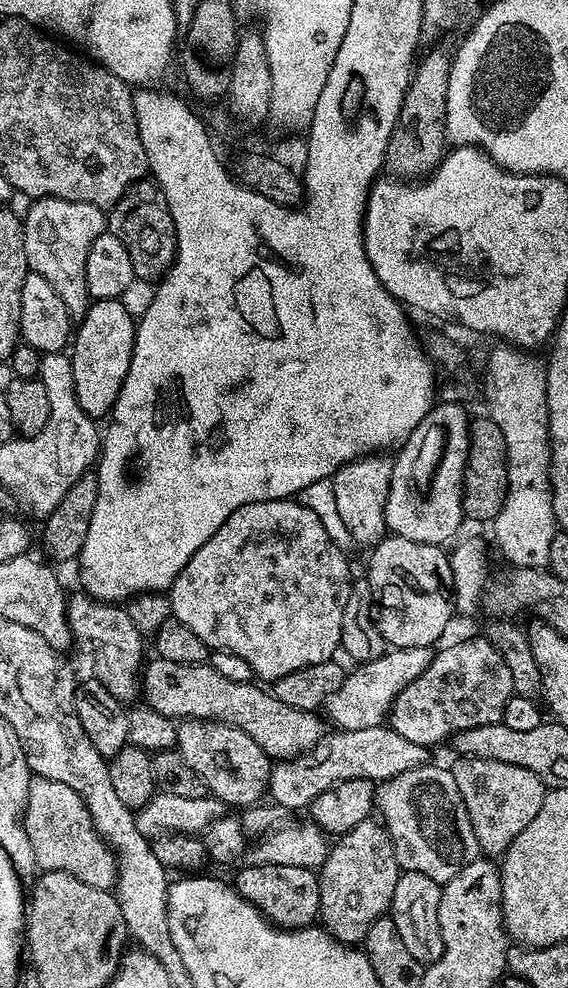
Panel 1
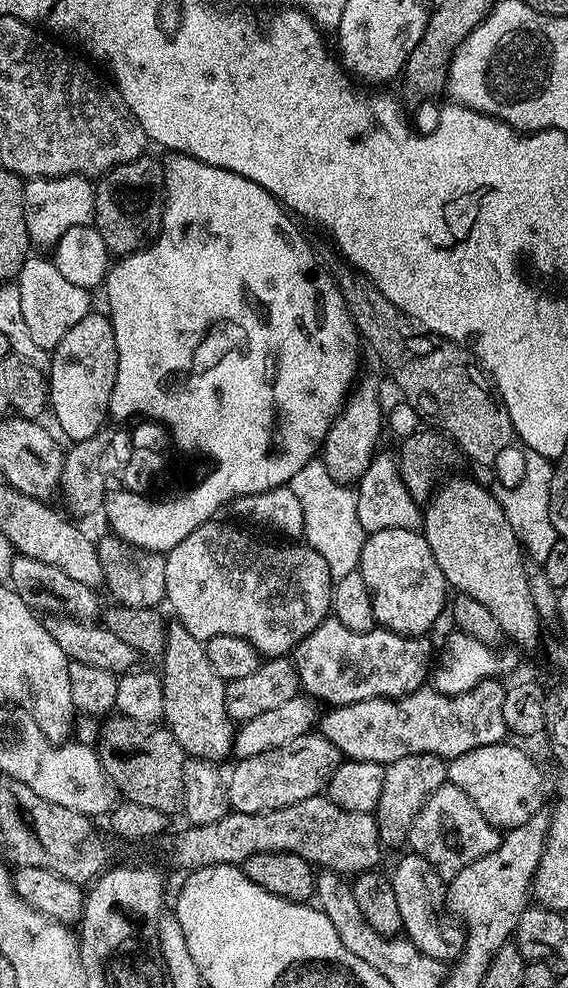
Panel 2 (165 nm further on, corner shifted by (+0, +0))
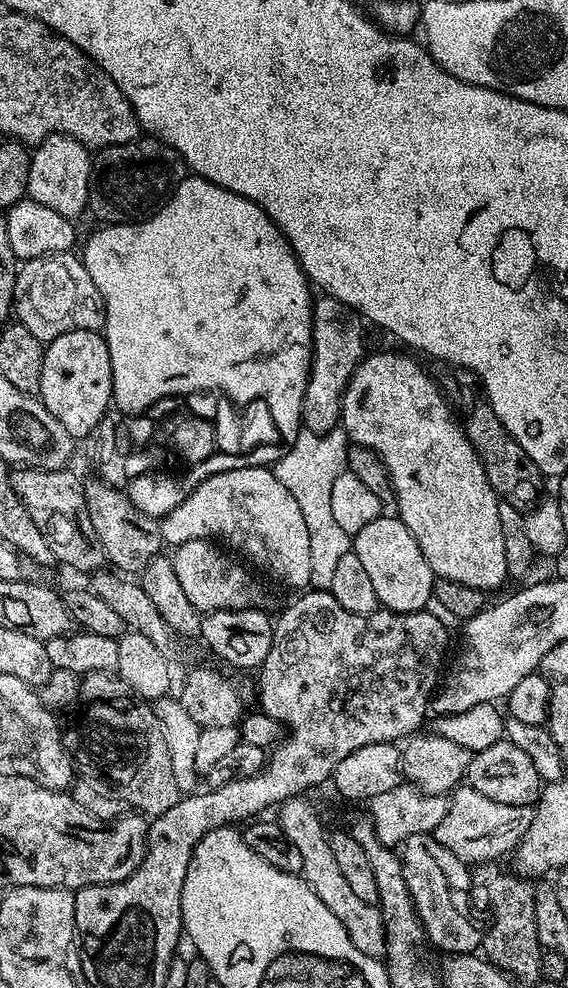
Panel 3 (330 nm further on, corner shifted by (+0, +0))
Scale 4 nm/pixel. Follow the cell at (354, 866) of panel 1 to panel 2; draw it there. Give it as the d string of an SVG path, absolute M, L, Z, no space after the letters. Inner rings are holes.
M406 754L398 762L387 765L382 778L382 794L375 810L376 825L380 827L380 843L385 849L405 843L408 831L426 797L441 788L448 778L445 757L434 754Z

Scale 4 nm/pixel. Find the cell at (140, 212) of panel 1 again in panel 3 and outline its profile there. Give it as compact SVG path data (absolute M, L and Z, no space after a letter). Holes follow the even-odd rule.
M155 138L99 149L92 156L88 208L104 224L139 224L151 218L189 174L188 163L169 144Z

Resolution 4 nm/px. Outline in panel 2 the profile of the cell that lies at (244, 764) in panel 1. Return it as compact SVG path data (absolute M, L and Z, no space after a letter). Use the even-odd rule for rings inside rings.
M178 622L167 625L166 646L162 657L162 679L164 681L164 719L168 731L174 734L174 738L184 747L189 757L198 760L229 759L232 750L232 737L234 735L234 722L226 714L226 702L224 701L224 686L226 681L214 674L214 666L210 666L210 658L206 658L204 641L194 638L186 626Z

